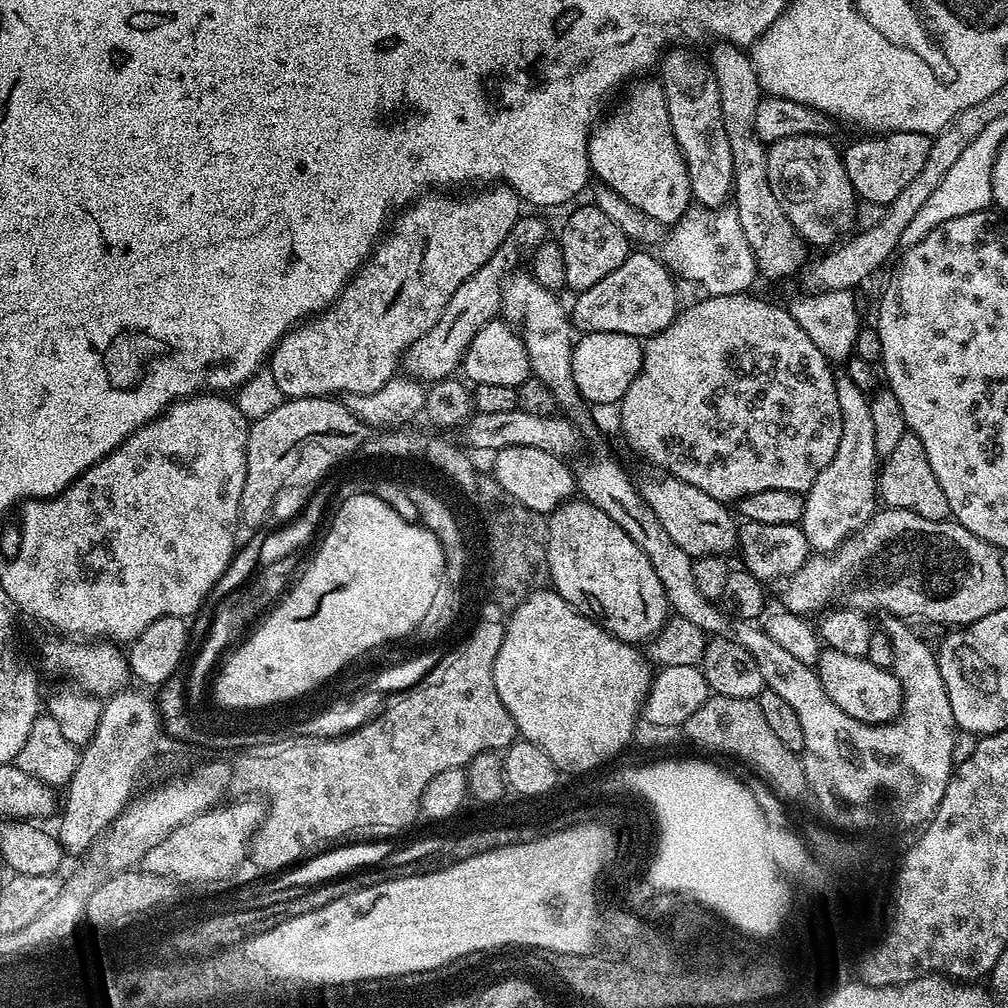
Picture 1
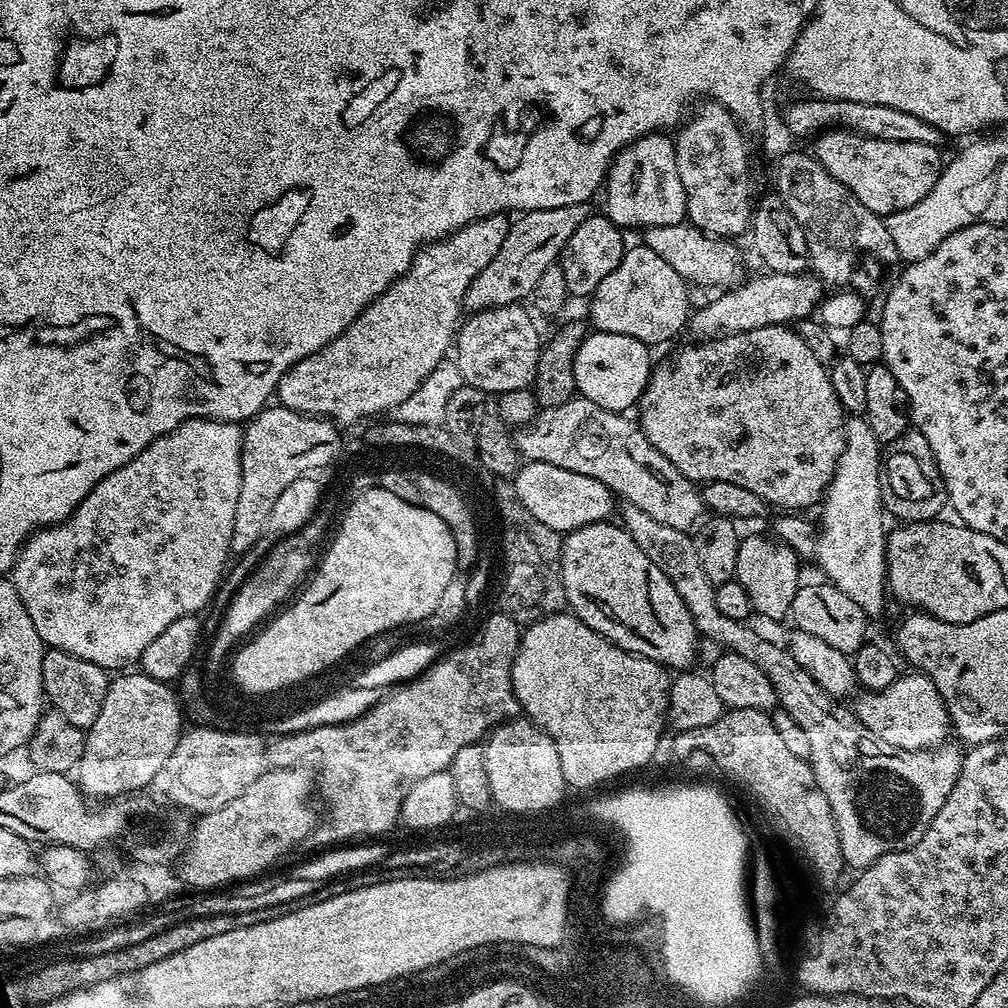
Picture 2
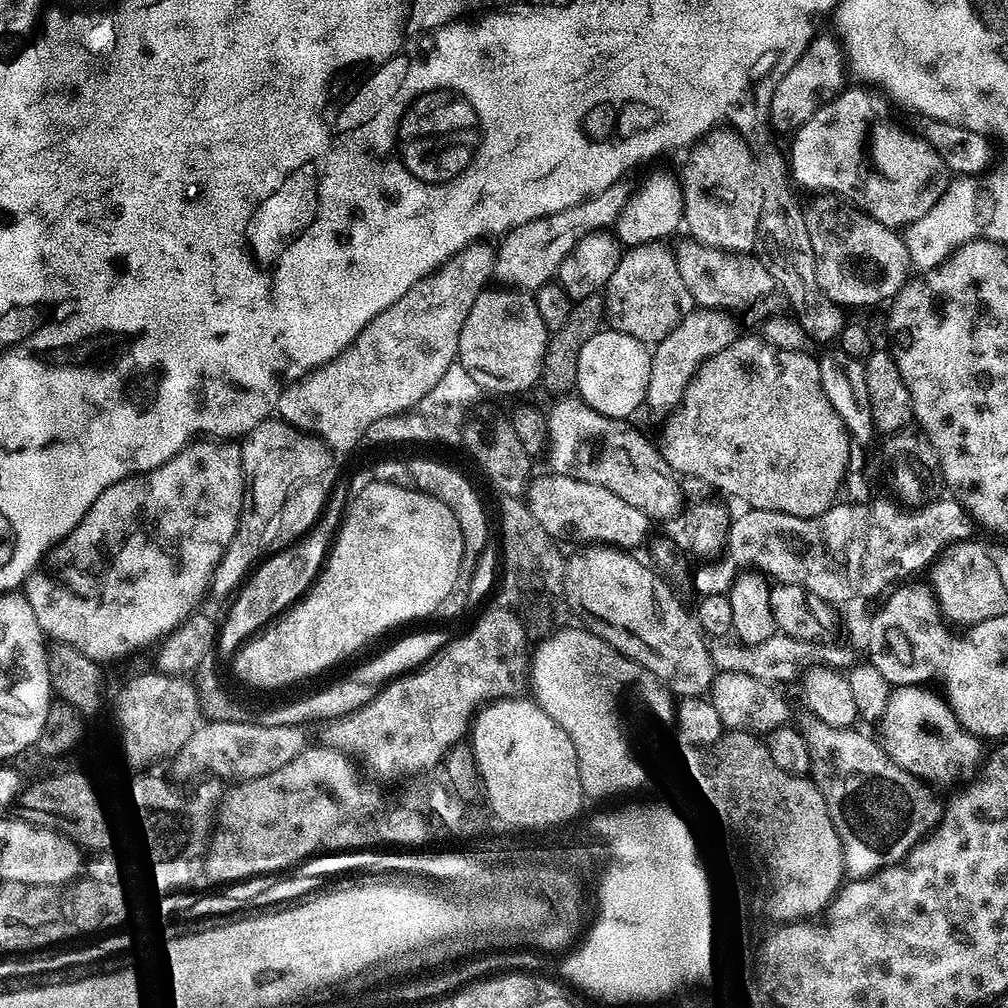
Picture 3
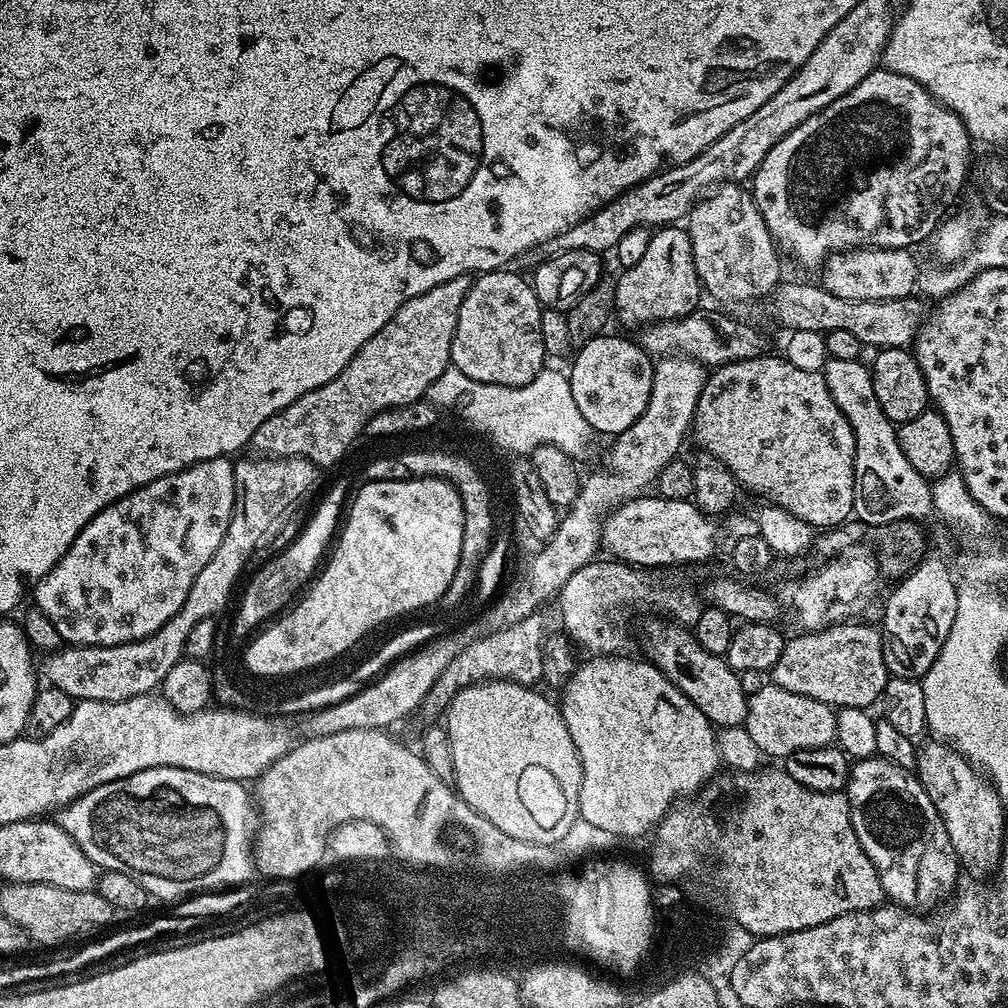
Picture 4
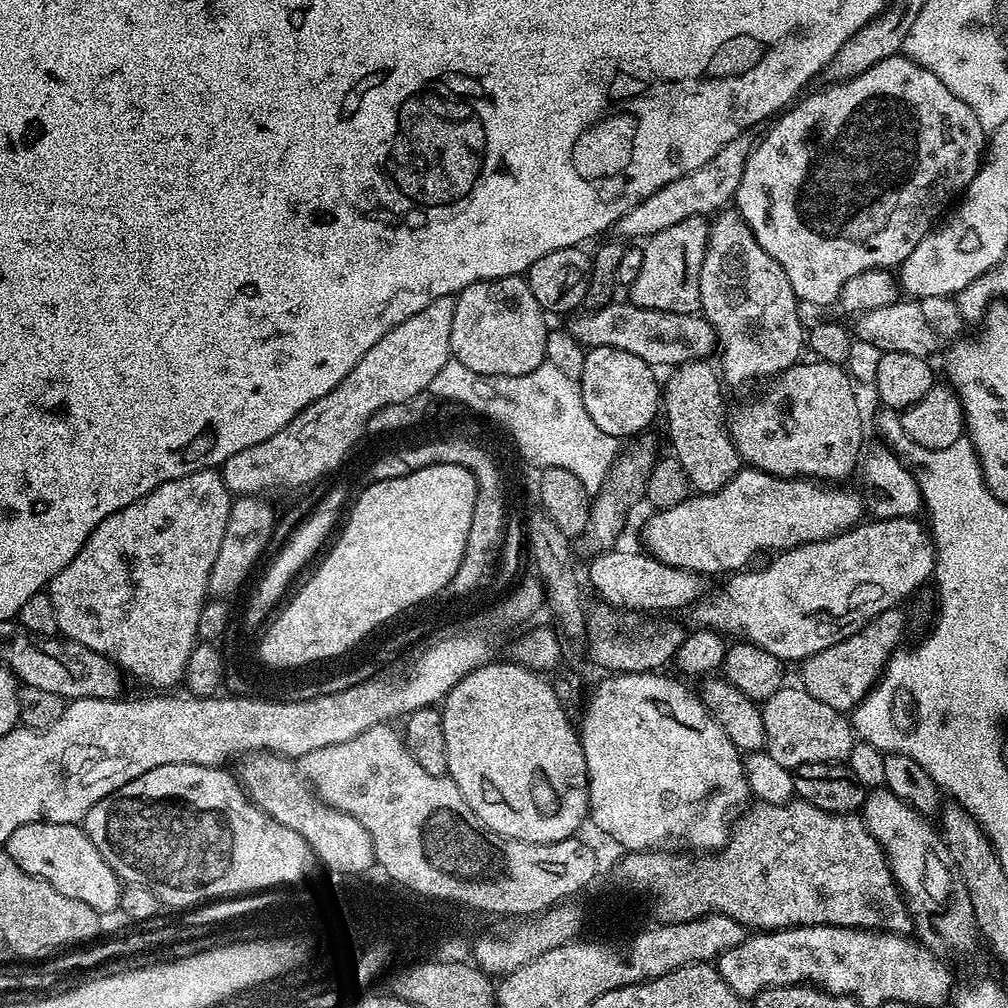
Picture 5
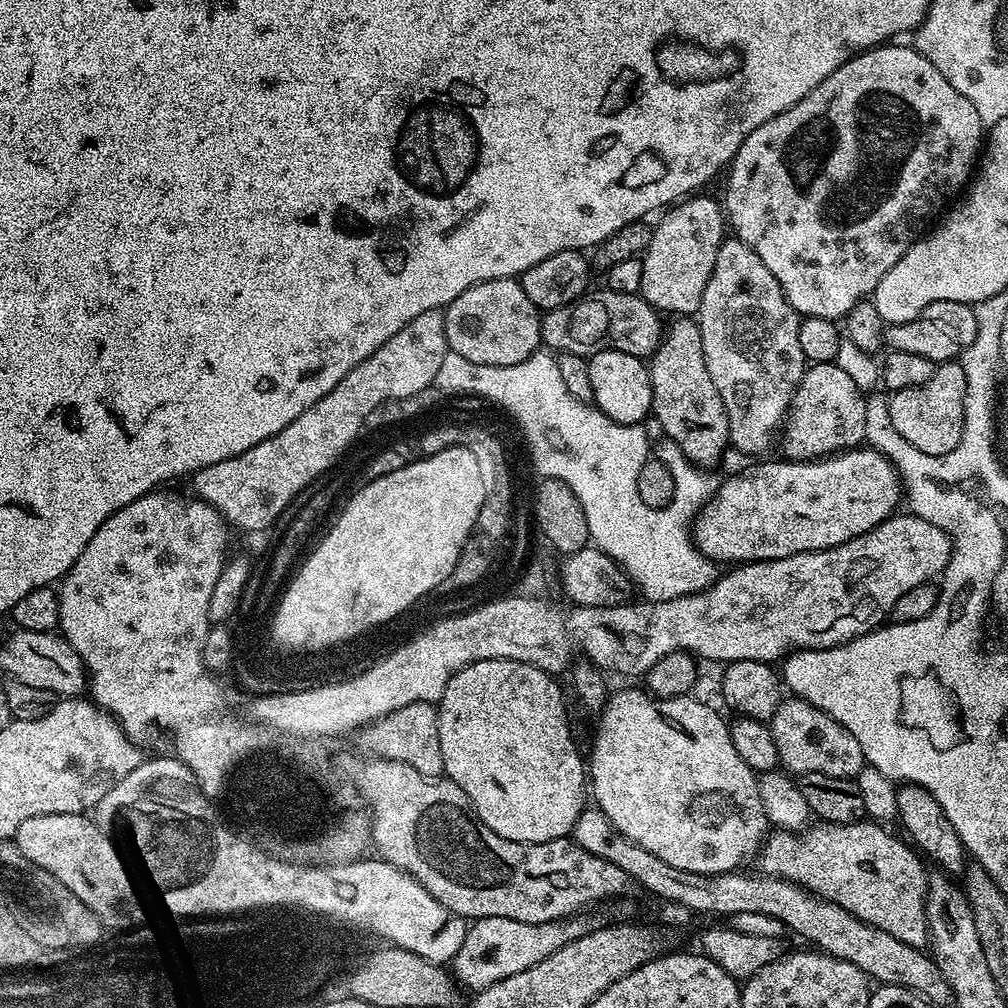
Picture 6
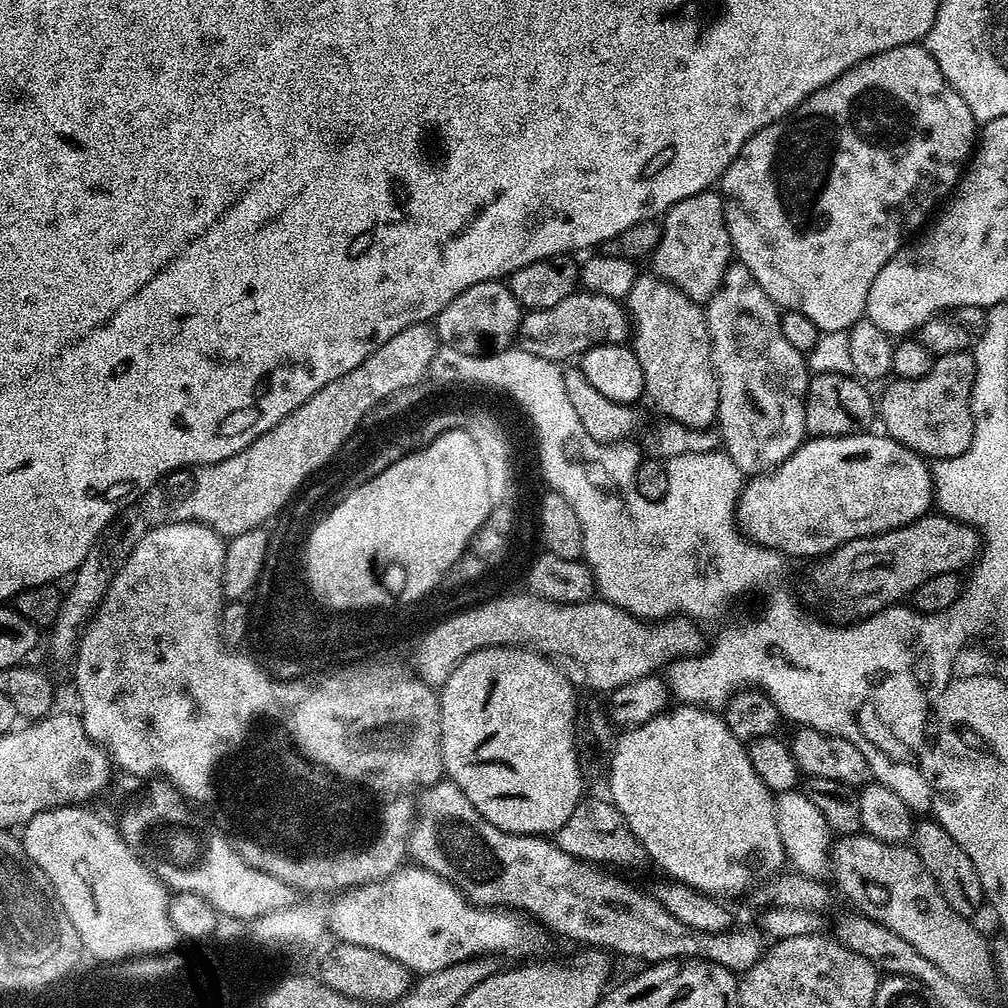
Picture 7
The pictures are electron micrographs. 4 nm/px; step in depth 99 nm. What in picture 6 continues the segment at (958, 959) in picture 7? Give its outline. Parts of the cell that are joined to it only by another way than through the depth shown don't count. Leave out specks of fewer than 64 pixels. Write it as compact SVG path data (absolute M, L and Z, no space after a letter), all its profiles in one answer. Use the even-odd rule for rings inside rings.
M820 822L817 825L817 828L805 827L801 832L773 831L765 839L758 853L759 871L765 876L781 876L782 879L794 882L808 892L821 896L824 900L829 900L850 910L850 914L854 914L862 922L866 922L878 930L886 930L886 934L898 938L898 942L906 942L906 946L914 946L921 950L927 949L930 937L928 935L926 902L928 901L930 874L924 870L925 861L922 859L921 853L914 850L911 843L891 836L884 829L887 827L876 822L859 824Z

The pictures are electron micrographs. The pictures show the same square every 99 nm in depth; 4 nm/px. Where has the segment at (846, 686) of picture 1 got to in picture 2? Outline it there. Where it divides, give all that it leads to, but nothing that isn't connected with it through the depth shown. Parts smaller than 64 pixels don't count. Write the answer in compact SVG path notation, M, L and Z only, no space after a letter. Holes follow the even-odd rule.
M897 675L895 682L881 692L861 691L854 715L866 730L870 730L870 734L878 734L878 738L882 738L882 742L890 742L890 746L906 751L932 749L949 739L948 707L929 676L912 675L916 676Z

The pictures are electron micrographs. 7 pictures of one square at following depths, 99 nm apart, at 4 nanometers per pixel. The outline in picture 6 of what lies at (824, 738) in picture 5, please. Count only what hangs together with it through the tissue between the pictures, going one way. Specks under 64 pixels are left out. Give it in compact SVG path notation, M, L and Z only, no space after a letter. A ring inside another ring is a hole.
M793 696L783 699L777 712L772 715L770 727L778 746L780 764L789 773L800 776L830 774L834 778L855 778L866 767L858 738L854 738L850 730L834 722L830 714L818 710L805 700Z

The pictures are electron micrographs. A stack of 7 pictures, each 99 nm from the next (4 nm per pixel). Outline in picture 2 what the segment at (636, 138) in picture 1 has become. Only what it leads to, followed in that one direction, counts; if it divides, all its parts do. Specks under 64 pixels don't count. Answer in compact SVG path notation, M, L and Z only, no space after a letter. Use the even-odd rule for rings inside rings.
M660 132L638 138L626 145L612 160L606 183L602 188L606 215L617 228L657 228L674 226L686 220L686 190L682 190L682 178L678 178L676 145L673 137Z

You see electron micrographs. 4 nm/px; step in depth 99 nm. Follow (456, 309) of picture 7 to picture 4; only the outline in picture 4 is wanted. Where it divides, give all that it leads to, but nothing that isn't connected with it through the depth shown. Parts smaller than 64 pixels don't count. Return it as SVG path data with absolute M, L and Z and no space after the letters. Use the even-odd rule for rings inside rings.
M497 270L479 273L469 283L468 293L462 302L462 310L458 310L458 326L454 330L450 364L455 371L466 374L466 378L470 378L474 382L486 382L487 384L497 384L498 386L526 386L539 372L545 371L546 364L544 364L544 360L546 361L546 353L544 350L544 339L542 338L542 314L544 313L544 308L541 305L540 299L536 296L536 291L533 290L531 283L525 277L523 280L518 273L512 271Z

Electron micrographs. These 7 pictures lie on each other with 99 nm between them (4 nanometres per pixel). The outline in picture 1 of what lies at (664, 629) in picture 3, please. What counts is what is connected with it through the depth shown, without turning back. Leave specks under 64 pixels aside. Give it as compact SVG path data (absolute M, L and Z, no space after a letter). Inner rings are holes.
M583 498L565 500L563 504L550 513L548 521L548 574L551 587L558 595L576 608L584 616L593 620L620 640L637 646L657 636L664 623L670 619L670 609L666 590L662 590L662 582L658 574L654 574L654 566L650 566L650 558L634 546L634 538L610 518L610 514L602 514L598 506L594 506Z

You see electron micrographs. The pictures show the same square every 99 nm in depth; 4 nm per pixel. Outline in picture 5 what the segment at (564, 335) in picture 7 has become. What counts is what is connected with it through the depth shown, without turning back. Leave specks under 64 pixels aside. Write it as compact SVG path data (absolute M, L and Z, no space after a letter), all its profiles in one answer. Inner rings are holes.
M613 299L612 303L601 308L577 311L571 317L573 320L566 324L567 331L571 332L572 337L584 345L585 349L610 346L626 350L626 354L642 358L642 362L651 364L657 370L671 370L677 364L703 360L711 357L711 352L713 355L717 351L716 332L703 314L650 310L627 299L620 299Z

